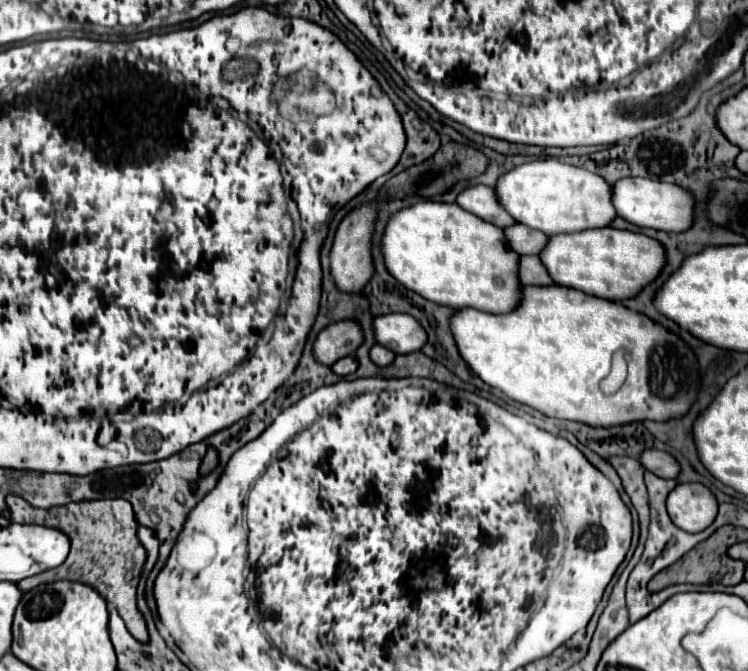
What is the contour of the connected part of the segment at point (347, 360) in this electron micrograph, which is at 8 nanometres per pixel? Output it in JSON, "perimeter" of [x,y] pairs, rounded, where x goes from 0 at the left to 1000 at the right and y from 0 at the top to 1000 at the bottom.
{"perimeter":[[[460,532],[460,535],[455,535],[449,544],[444,544],[444,553],[447,553],[449,559],[455,559],[455,562],[463,562],[463,559],[473,556],[476,547],[479,547],[479,541],[476,541],[473,532]]]}

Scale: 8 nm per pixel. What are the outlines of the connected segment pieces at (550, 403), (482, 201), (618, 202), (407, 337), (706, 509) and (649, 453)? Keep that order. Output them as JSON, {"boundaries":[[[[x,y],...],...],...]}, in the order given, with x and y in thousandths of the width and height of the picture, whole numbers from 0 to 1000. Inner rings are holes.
{"boundaries":[[[[701,425],[693,458],[674,469],[642,466],[628,458],[612,461],[602,472],[602,493],[610,505],[615,532],[647,571],[668,580],[676,592],[709,604],[743,624],[775,627],[791,636],[818,636],[861,624],[893,627],[893,621],[914,618],[928,601],[936,580],[930,532],[912,505],[893,496],[864,469],[837,461],[832,452],[789,443],[778,434],[749,425]],[[826,520],[837,523],[840,562],[829,583],[824,583],[821,589],[807,589],[802,583],[802,568],[816,550],[816,529]]],[[[626,276],[618,288],[612,288],[610,303],[634,317],[636,323],[663,335],[663,338],[679,338],[690,332],[671,308],[663,303],[663,291],[658,291],[658,279],[650,276]]],[[[834,264],[818,273],[818,306],[826,323],[853,338],[885,344],[914,344],[925,332],[925,291],[912,279],[861,264]]],[[[519,466],[500,475],[500,505],[527,526],[551,526],[567,514],[567,490],[540,466]]],[[[936,720],[904,723],[890,747],[898,779],[920,794],[941,791],[960,765],[957,741]]],[[[877,669],[858,672],[853,687],[864,702],[869,702],[885,714],[901,714],[909,702],[909,696],[898,678],[888,675],[888,672],[877,672]]]]}

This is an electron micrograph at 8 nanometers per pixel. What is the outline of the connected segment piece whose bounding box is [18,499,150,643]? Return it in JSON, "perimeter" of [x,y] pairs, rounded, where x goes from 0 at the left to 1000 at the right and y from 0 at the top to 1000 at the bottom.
{"perimeter":[[[134,744],[134,747],[104,747],[104,750],[91,750],[83,756],[70,756],[70,759],[45,759],[37,753],[37,779],[48,779],[48,782],[59,782],[59,785],[70,785],[78,788],[83,794],[91,797],[96,815],[94,815],[94,827],[91,833],[80,842],[72,845],[70,851],[59,851],[53,857],[45,857],[43,863],[32,863],[24,869],[24,875],[29,881],[40,881],[56,869],[70,869],[70,866],[80,866],[80,863],[91,863],[91,866],[107,866],[115,869],[120,875],[126,875],[139,893],[155,899],[155,908],[160,914],[160,920],[166,923],[171,940],[187,955],[195,958],[198,949],[198,937],[195,937],[195,925],[190,920],[190,914],[182,905],[182,875],[190,857],[190,845],[195,839],[195,818],[187,812],[184,800],[182,800],[182,773],[179,773],[179,762],[176,753],[166,744]]]}

